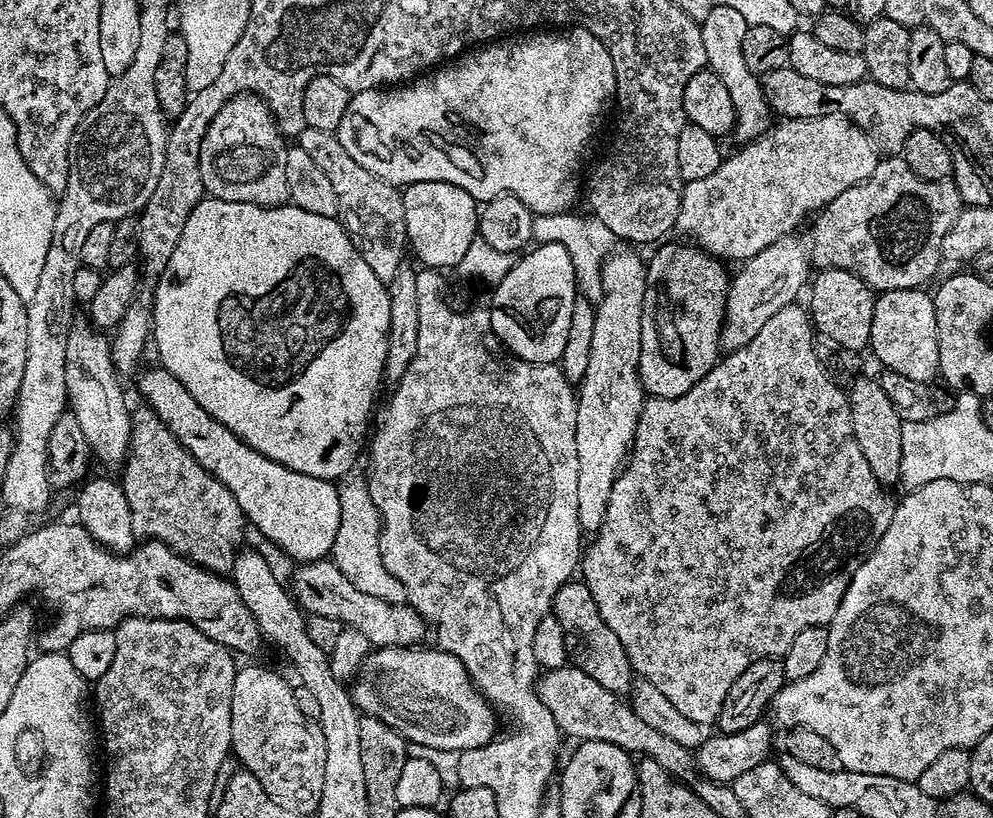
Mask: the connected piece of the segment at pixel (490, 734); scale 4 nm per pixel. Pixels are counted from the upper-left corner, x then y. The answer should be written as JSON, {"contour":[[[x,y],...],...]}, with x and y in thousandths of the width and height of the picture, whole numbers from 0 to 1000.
{"contour":[[[380,791],[366,809],[365,826],[377,829],[382,840],[387,836],[387,846],[395,846],[395,856],[399,851],[407,851],[407,856],[435,856],[439,846],[455,861],[455,866],[463,866],[471,880],[475,880],[475,910],[478,914],[492,910],[501,899],[499,875],[495,866],[482,851],[480,837],[477,835],[467,812],[455,798],[444,795],[442,791]]]}

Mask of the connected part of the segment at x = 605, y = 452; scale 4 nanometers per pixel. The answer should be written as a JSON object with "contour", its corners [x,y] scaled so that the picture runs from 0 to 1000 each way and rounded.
{"contour":[[[621,302],[615,311],[609,312],[604,326],[602,352],[604,357],[608,356],[608,363],[600,372],[594,447],[590,447],[590,457],[582,471],[580,490],[582,633],[585,647],[592,653],[603,648],[608,636],[614,599],[633,561],[636,537],[651,488],[645,469],[642,433],[653,330],[650,319],[645,319],[635,302],[624,302],[628,303]]]}

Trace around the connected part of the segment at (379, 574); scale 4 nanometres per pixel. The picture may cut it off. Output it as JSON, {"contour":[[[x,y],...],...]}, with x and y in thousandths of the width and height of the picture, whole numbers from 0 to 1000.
{"contour":[[[347,586],[340,597],[342,642],[332,676],[333,683],[342,691],[343,700],[352,709],[361,722],[378,725],[381,731],[392,736],[400,735],[405,726],[403,710],[398,709],[397,705],[391,709],[392,704],[387,704],[389,692],[385,687],[385,677],[383,676],[383,647],[385,644],[383,625],[380,623],[373,609],[370,590],[366,586],[354,586]]]}

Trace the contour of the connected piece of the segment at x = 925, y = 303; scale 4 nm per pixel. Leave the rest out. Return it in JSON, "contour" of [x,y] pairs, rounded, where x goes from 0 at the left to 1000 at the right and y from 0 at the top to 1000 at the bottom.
{"contour":[[[930,351],[905,352],[895,357],[886,357],[882,362],[880,389],[876,399],[876,430],[879,430],[890,444],[889,449],[893,454],[912,457],[912,462],[939,467],[944,463],[947,455],[945,403],[943,402],[943,380],[939,362],[936,358],[931,358],[931,356]]]}

